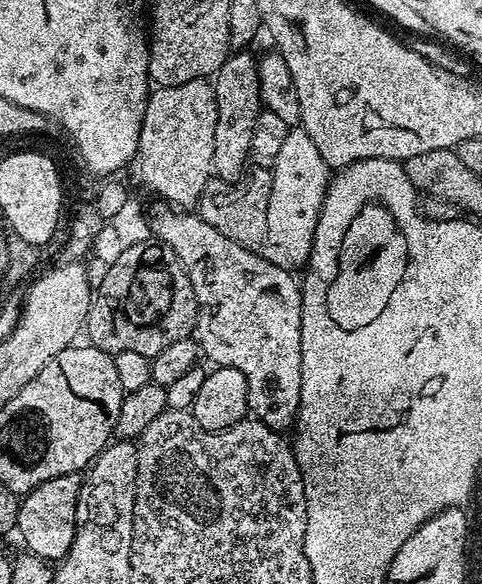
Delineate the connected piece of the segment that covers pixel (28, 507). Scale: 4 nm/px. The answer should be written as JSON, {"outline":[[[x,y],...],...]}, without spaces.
{"outline":[[[65,475],[52,477],[36,489],[25,492],[18,505],[17,534],[22,534],[22,543],[27,552],[47,561],[65,559],[76,533],[76,505],[80,497],[83,476]]]}

